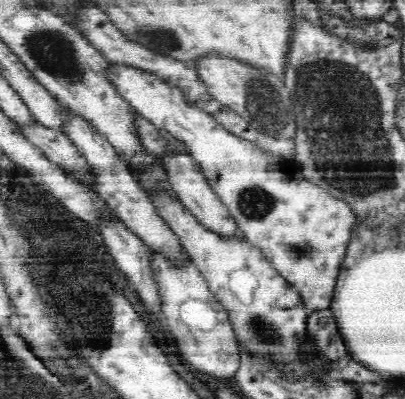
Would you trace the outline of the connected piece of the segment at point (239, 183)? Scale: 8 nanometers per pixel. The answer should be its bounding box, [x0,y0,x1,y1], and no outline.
[111,65,383,311]

